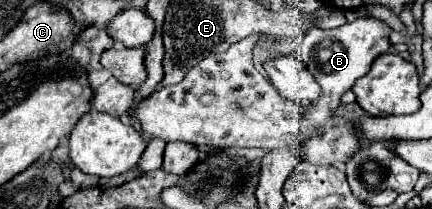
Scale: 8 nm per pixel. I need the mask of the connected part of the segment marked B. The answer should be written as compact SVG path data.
M356 18L354 22L346 22L344 26L332 28L332 30L320 30L320 28L310 28L310 32L306 32L304 42L296 54L296 58L302 62L304 68L308 68L312 72L312 76L316 78L316 82L322 88L322 96L316 100L316 104L310 106L310 110L306 110L306 122L304 128L298 134L298 142L308 140L330 116L334 116L336 108L340 106L340 98L346 90L350 90L354 86L354 82L362 76L368 74L372 60L382 56L392 44L388 40L392 28L382 24L382 26L372 26L372 18Z

